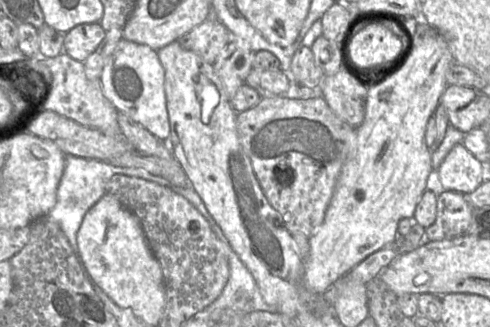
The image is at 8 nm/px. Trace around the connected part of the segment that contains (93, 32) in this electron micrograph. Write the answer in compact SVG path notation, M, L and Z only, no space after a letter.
M100 22L79 24L64 34L64 52L84 62L100 45L106 31Z

